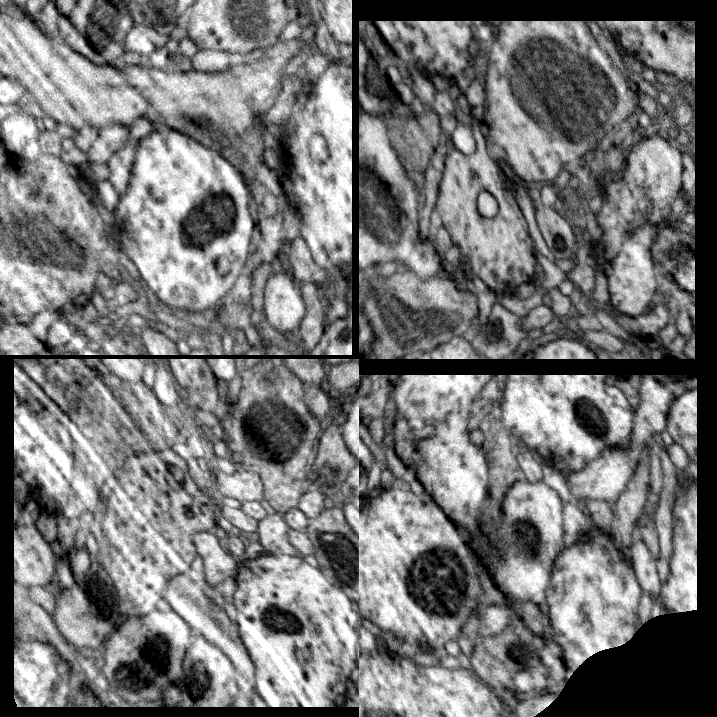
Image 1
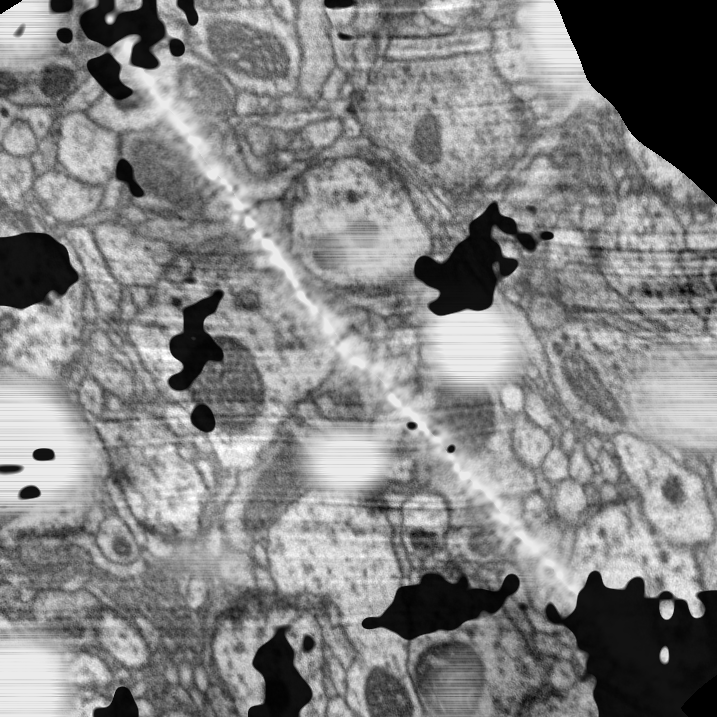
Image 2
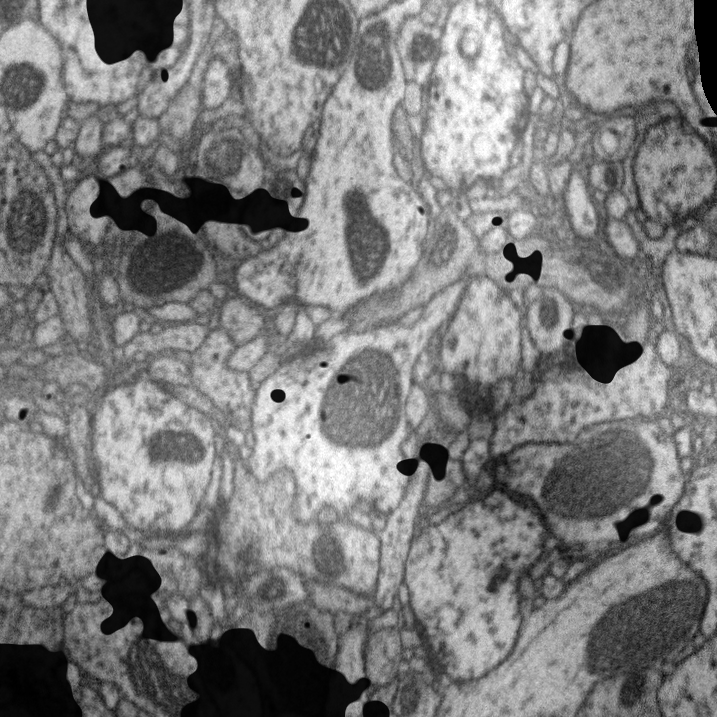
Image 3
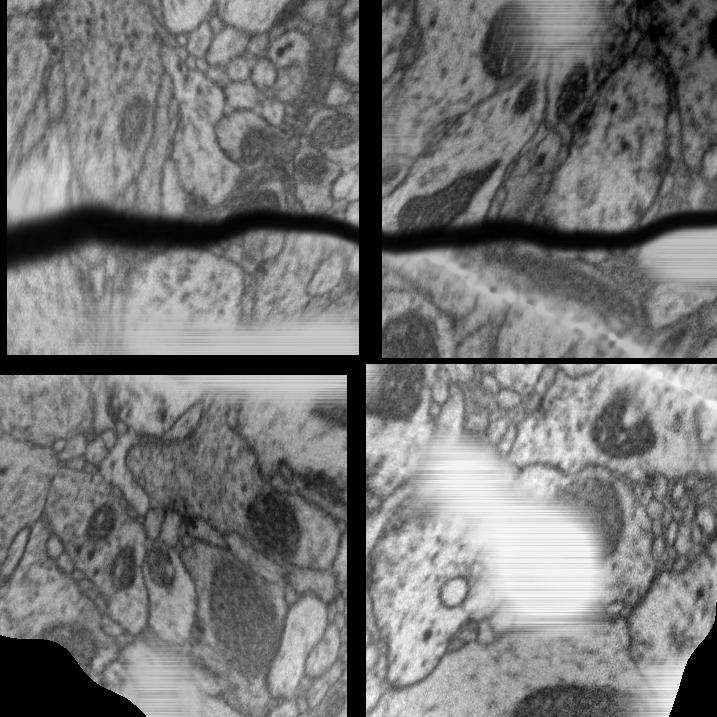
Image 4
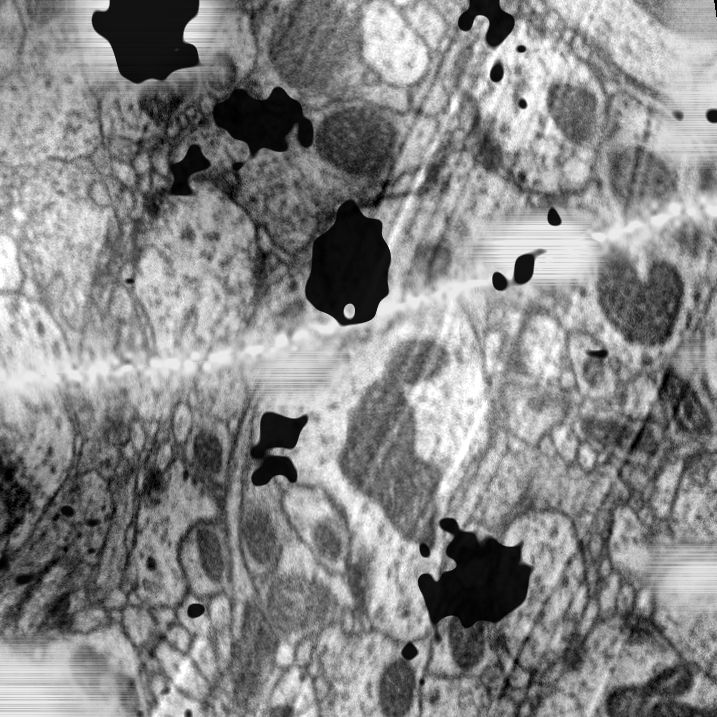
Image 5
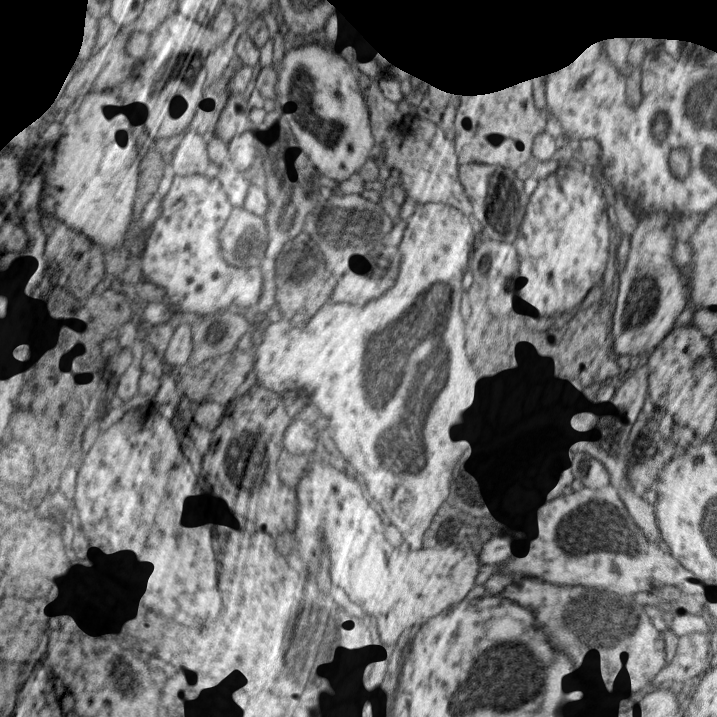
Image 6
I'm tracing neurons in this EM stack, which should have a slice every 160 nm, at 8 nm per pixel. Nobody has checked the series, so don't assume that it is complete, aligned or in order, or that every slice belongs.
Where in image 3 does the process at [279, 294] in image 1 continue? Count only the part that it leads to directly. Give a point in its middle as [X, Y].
[245, 357]

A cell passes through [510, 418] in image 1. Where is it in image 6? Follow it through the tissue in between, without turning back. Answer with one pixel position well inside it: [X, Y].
[563, 248]

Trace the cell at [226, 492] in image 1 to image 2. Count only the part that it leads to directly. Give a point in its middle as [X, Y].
[530, 447]

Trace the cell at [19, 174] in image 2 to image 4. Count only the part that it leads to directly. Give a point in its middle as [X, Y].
[342, 710]

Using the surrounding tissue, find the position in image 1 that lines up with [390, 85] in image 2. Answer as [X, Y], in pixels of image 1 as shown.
[33, 170]

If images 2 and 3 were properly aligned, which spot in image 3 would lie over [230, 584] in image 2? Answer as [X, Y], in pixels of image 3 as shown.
[475, 218]

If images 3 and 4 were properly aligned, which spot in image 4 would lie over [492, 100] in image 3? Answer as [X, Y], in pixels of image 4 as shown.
[630, 168]

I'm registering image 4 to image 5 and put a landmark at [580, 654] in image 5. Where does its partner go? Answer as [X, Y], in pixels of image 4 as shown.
[675, 87]

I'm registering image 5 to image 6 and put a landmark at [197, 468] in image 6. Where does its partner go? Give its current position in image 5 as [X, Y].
[246, 303]

